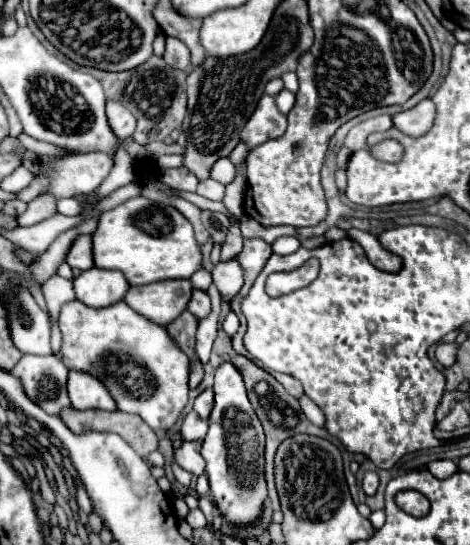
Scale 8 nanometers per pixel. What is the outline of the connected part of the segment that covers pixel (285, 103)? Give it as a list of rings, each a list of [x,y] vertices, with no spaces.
[[[281,90],[277,96],[275,96],[275,102],[277,102],[277,108],[281,110],[281,114],[289,114],[291,112],[291,106],[295,102],[295,94],[289,92],[289,90]]]

